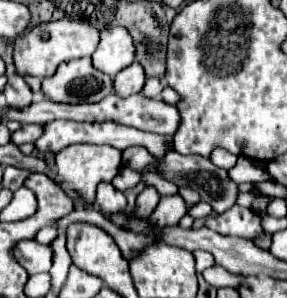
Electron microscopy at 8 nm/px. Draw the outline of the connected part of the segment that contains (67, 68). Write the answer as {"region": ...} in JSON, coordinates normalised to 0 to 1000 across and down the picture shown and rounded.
{"region":[[[286,195],[223,208],[188,262],[153,262],[146,302],[195,342],[341,342],[397,315],[397,282],[390,255],[334,235],[314,195]]]}

